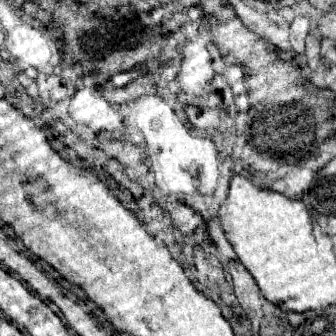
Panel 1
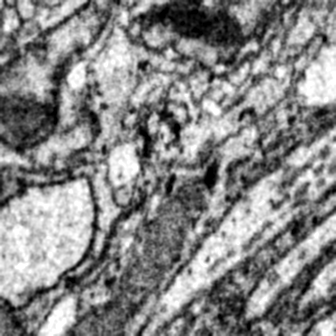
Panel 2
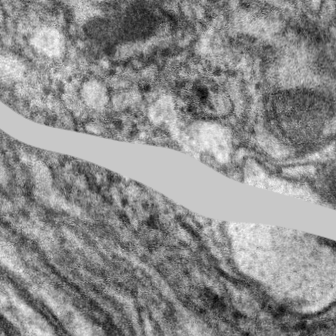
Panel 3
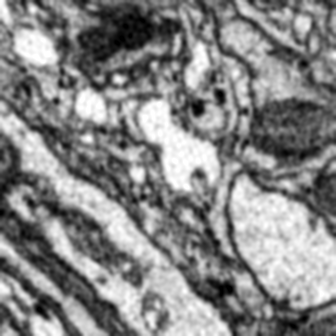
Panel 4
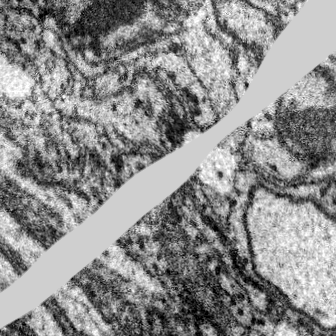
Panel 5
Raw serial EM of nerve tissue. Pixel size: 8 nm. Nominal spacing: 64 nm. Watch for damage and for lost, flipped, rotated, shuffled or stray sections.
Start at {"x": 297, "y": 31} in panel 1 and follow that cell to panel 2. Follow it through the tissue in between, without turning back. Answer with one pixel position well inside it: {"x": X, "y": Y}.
{"x": 26, "y": 8}

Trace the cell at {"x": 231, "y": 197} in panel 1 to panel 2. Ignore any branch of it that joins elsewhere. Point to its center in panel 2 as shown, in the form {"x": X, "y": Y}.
{"x": 26, "y": 246}

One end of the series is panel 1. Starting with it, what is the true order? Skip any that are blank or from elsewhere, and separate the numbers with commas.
1, 4, 3, 5, 2

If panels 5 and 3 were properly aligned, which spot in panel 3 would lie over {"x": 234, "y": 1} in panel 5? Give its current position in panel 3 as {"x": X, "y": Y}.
{"x": 252, "y": 5}

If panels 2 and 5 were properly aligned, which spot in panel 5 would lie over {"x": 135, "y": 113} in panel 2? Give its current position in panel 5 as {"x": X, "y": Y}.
{"x": 192, "y": 103}

